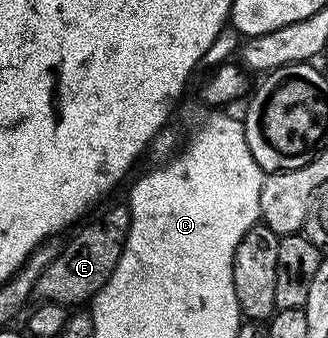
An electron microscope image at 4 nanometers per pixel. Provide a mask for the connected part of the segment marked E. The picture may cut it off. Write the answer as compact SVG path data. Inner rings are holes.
M120 205L113 211L105 213L101 219L93 223L85 222L80 232L68 243L65 251L61 250L54 261L38 277L32 290L37 300L45 303L57 303L69 309L76 309L79 303L91 304L96 294L110 281L114 269L118 265L118 257L122 257L124 242L128 236L130 217L127 206ZM84 227L84 228L83 228Z

